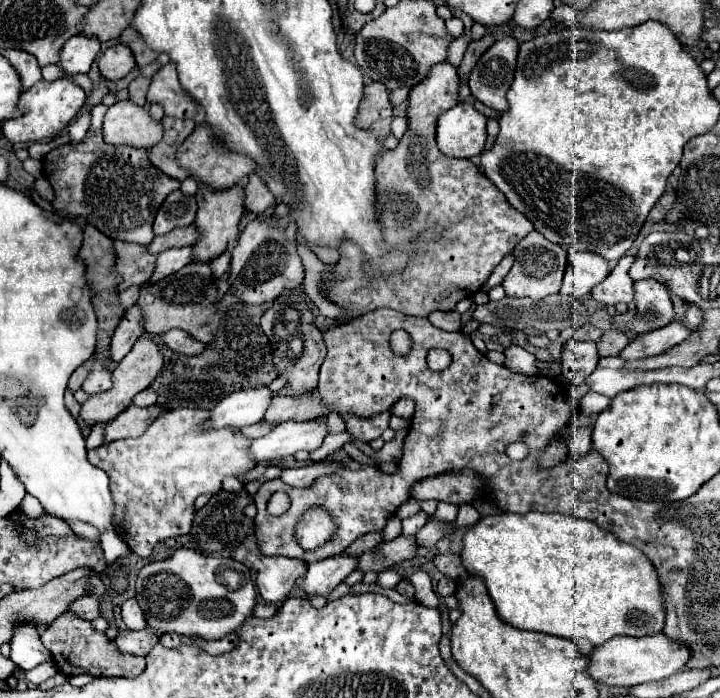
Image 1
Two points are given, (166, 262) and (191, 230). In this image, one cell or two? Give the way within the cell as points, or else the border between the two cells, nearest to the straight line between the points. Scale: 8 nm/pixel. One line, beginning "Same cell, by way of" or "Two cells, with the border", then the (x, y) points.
Two cells, with the border (157, 254), (162, 253), (167, 249), (181, 248), (189, 245), (193, 246)

